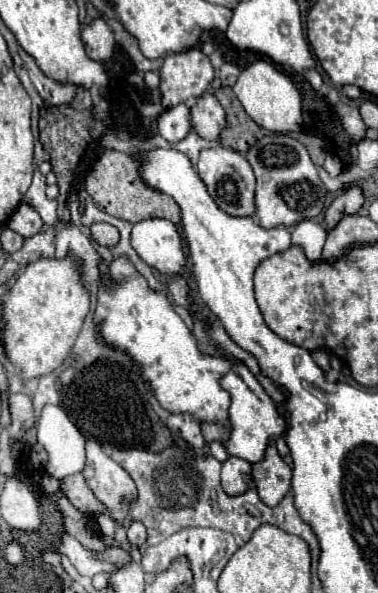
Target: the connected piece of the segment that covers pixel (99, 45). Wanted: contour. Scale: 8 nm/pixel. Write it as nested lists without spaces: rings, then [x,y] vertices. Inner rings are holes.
[[[96,17],[90,25],[84,25],[82,27],[82,43],[84,43],[86,55],[92,61],[106,61],[112,55],[112,51],[114,51],[114,33],[112,33],[110,25],[102,17]]]

